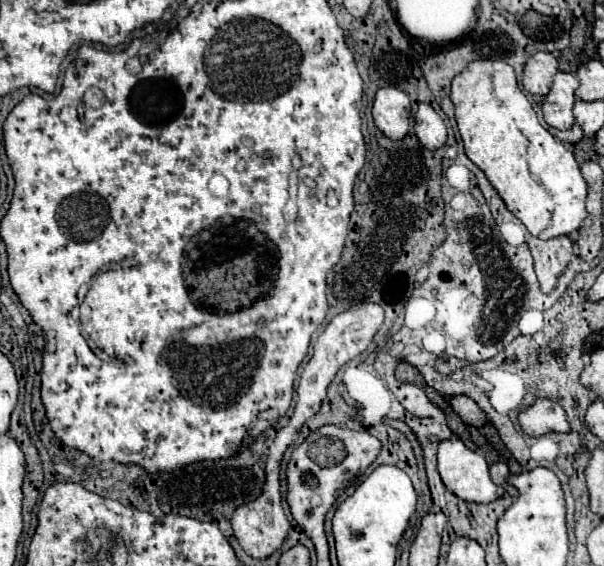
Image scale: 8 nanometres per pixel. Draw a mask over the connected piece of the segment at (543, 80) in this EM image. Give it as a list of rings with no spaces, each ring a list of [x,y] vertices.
[[[535,52],[523,68],[523,88],[531,94],[545,96],[557,74],[557,58],[549,52]]]

